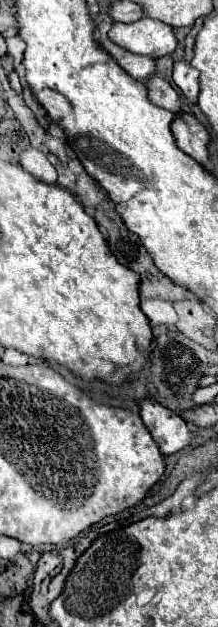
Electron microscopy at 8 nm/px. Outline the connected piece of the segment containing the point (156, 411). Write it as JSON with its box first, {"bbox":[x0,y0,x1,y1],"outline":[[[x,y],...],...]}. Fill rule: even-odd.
{"bbox":[139,400,193,456],"outline":[[[143,400],[139,408],[147,430],[165,456],[179,452],[191,442],[193,432],[187,428],[185,420],[181,420],[181,416],[177,416],[169,408],[163,408],[153,400]]]}

